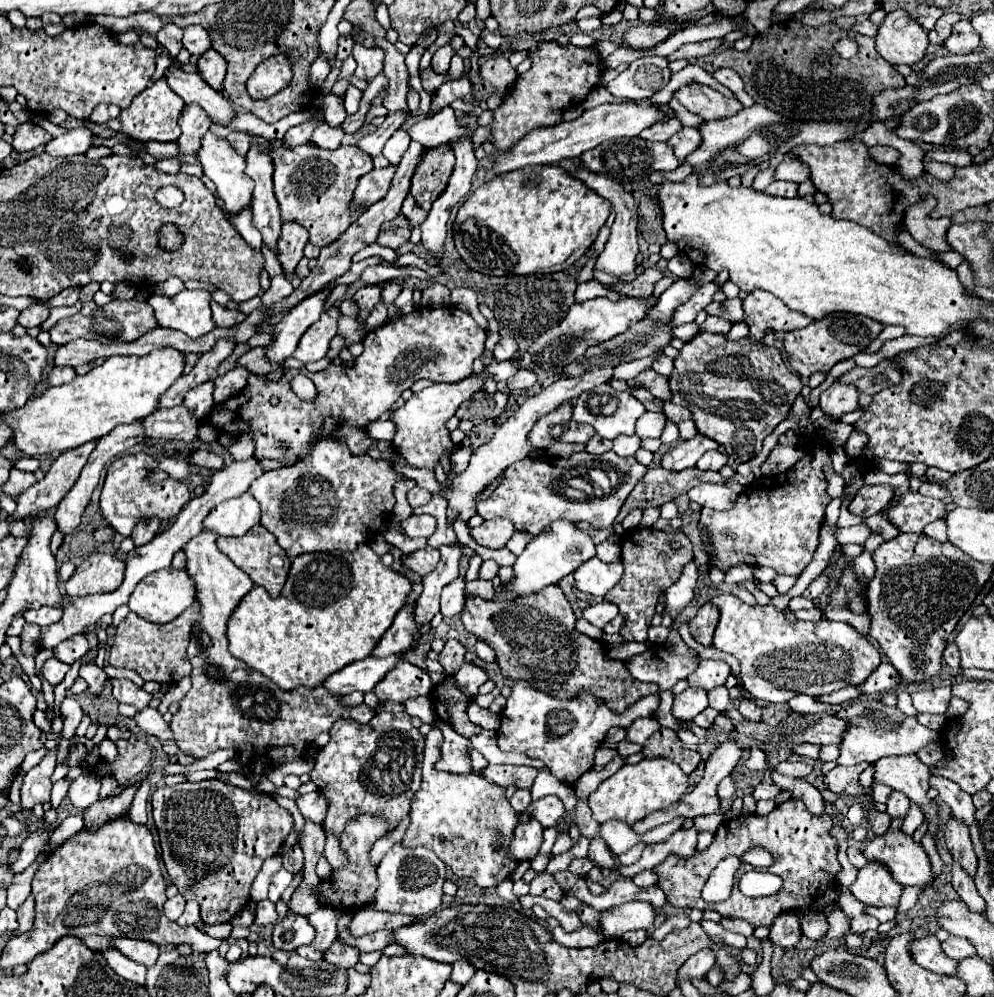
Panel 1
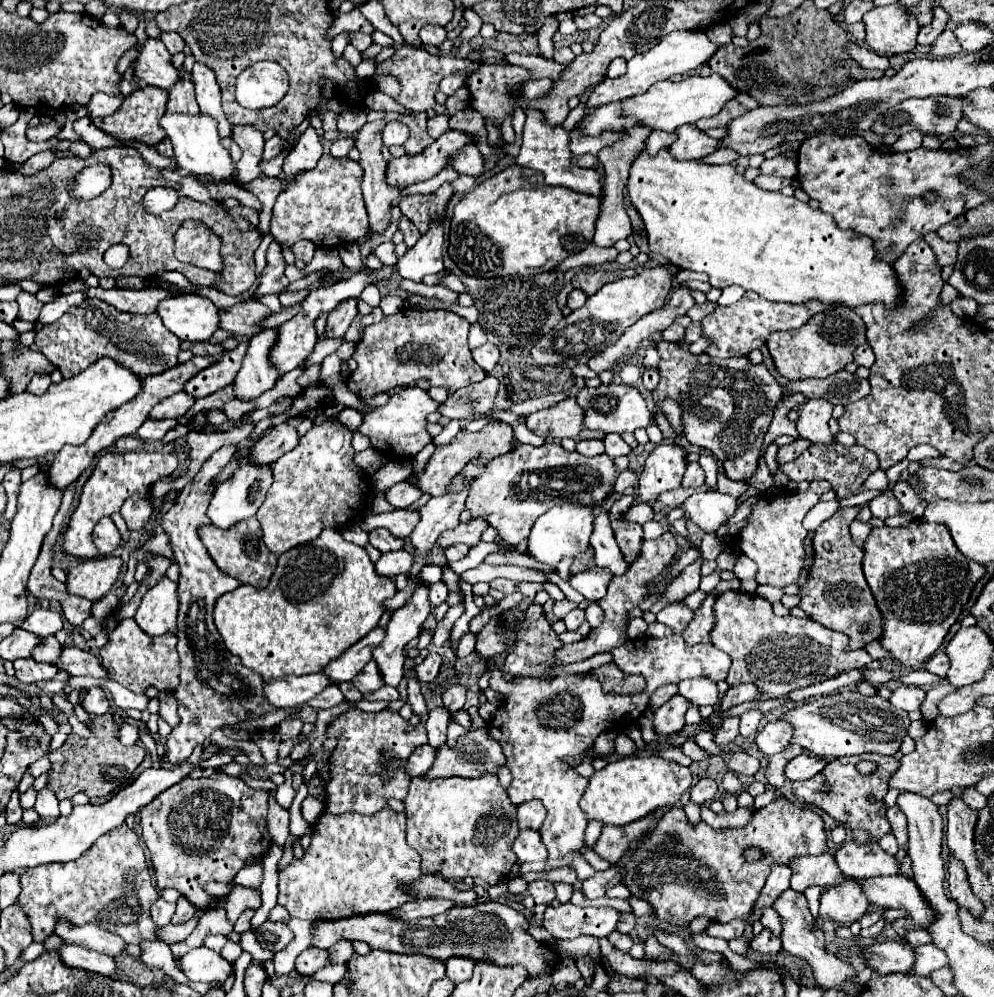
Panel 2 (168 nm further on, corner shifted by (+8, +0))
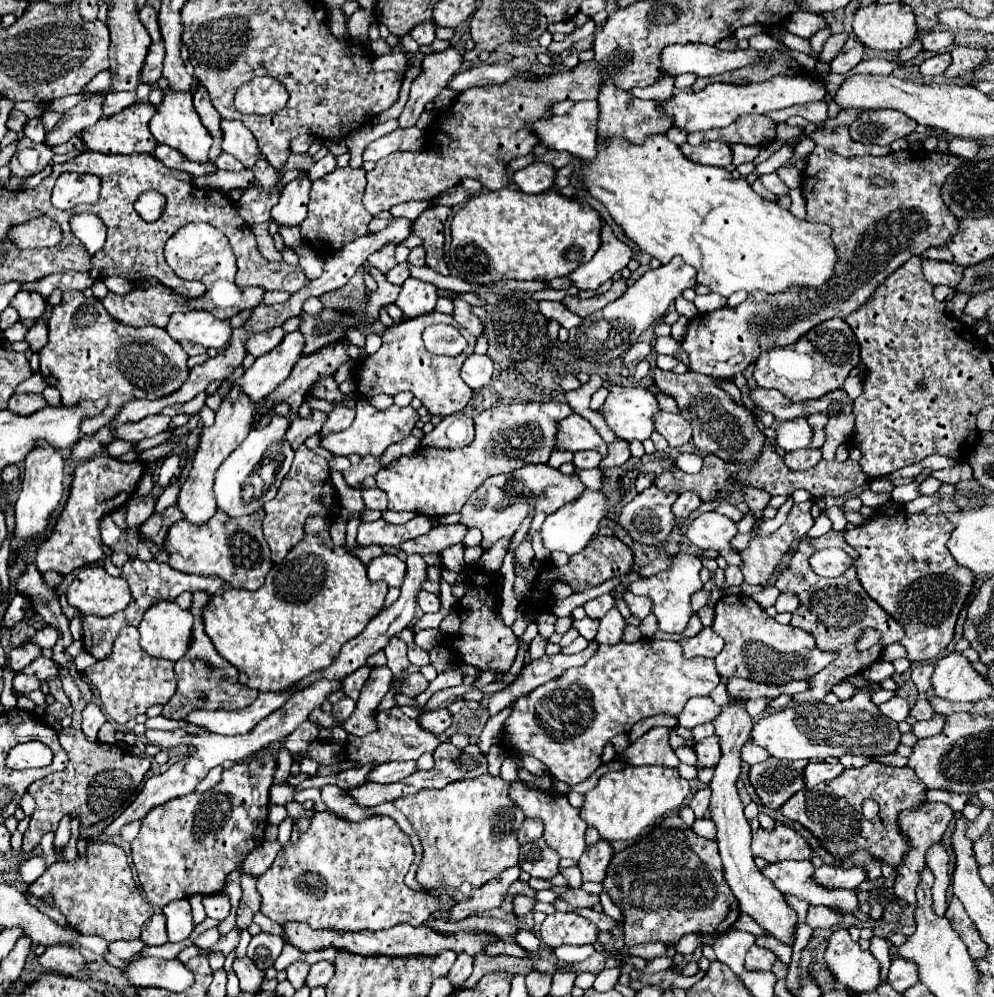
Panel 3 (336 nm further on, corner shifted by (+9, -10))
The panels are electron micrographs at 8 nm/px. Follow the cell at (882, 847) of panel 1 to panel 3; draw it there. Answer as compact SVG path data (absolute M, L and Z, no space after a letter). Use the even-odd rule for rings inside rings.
M823 864L815 870L815 880L827 888L857 888L863 880L867 880L867 872L863 866L843 868L843 866L831 866Z

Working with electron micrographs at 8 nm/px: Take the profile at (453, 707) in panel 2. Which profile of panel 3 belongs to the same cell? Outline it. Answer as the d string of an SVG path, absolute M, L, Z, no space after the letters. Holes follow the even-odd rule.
M437 708L433 712L425 712L419 716L419 724L433 734L445 732L451 726L451 722L453 722L453 714L447 708Z

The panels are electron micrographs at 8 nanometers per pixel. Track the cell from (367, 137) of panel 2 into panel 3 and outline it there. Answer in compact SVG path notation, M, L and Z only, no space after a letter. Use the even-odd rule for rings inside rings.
M385 244L383 248L379 248L379 252L373 252L369 256L369 260L367 260L369 266L375 266L375 268L379 268L385 274L389 268L397 266L397 260L393 258L393 250L395 250L393 244Z

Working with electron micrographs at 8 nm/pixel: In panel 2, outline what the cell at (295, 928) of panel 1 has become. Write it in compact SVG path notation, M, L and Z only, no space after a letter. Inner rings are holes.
M266 920L258 930L256 930L256 940L260 942L262 948L278 952L282 948L286 948L286 944L292 940L292 932L286 924L282 922L270 922Z

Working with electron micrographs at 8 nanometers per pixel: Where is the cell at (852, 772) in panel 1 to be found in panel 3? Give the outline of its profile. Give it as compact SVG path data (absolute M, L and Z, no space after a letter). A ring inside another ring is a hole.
M871 762L857 770L845 770L841 776L829 782L821 782L815 788L803 788L781 808L783 816L803 824L811 830L821 844L839 860L843 860L849 852L857 848L867 848L877 860L885 860L891 866L897 866L907 852L907 840L897 826L897 814L901 810L917 808L925 802L925 784L917 780L915 772L905 768L883 766ZM865 798L877 800L881 806L879 814L873 820L865 820L861 814L861 802Z

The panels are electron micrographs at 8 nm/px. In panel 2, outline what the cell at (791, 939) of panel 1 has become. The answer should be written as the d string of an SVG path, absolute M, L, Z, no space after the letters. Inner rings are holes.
M762 930L756 938L752 938L750 946L760 954L778 954L782 950L780 938L776 938L770 930Z

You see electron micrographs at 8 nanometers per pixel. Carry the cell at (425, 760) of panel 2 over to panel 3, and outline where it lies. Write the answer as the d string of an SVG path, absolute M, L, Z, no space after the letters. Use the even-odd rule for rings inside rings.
M387 762L387 764L379 764L377 768L373 768L367 774L369 782L379 782L379 784L391 784L391 782L399 782L411 774L417 772L417 762Z

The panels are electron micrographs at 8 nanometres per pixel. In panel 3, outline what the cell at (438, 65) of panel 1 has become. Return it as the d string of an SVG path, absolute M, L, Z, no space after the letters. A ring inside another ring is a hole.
M419 24L419 26L415 26L413 30L411 30L411 36L413 36L413 40L419 44L419 46L429 46L433 40L435 40L435 26L433 24Z

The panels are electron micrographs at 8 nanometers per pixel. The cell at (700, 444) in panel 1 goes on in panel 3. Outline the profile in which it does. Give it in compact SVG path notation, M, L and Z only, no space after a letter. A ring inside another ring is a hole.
M645 488L643 492L639 492L631 504L627 504L623 510L621 510L621 516L619 516L619 524L641 544L649 544L649 546L659 546L665 542L665 538L669 536L669 532L675 528L675 514L671 512L671 506L673 502L677 500L679 494L675 492L665 492L661 488Z

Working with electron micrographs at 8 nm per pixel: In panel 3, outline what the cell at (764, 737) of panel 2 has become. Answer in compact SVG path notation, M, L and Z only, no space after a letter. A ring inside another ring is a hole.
M747 742L747 744L743 746L743 750L741 750L741 758L743 758L743 762L747 762L749 766L753 766L753 764L759 764L759 762L767 760L769 754L765 752L765 748L759 748L757 744Z

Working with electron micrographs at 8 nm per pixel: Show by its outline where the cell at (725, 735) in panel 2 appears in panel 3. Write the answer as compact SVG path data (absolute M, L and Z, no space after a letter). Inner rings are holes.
M709 736L701 742L695 744L695 752L699 756L699 766L715 766L721 758L721 748L719 748L719 736Z

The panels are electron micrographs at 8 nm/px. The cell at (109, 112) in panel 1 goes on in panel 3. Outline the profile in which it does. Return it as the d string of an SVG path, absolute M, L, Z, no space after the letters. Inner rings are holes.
M111 92L103 102L103 116L113 116L123 108L135 104L135 92Z

